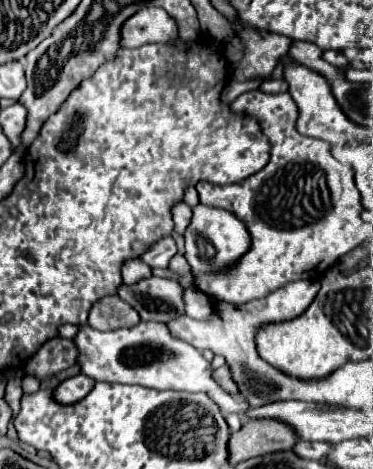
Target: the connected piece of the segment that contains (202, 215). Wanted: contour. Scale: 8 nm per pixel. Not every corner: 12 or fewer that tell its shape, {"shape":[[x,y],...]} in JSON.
{"shape":[[193,209],[185,259],[193,275],[233,267],[251,247],[223,209]]}

